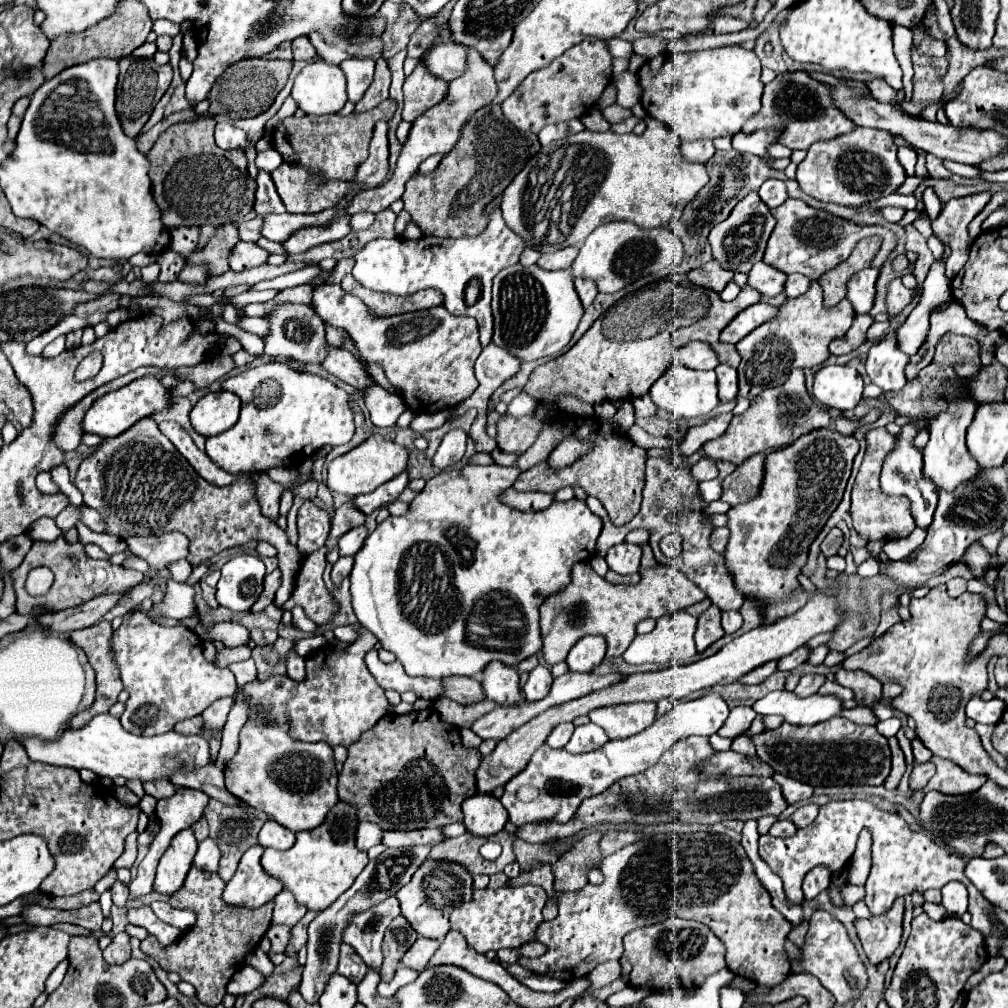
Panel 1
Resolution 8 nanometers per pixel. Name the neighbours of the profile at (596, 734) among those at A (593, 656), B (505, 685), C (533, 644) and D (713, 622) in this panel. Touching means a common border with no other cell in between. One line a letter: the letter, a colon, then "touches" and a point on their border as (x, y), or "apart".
A: apart
B: apart
C: apart
D: apart

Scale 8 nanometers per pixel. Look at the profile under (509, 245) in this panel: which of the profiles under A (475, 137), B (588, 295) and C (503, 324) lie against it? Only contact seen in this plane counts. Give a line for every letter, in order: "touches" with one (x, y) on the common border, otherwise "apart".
A: touches (460, 237)
B: apart
C: touches (490, 297)

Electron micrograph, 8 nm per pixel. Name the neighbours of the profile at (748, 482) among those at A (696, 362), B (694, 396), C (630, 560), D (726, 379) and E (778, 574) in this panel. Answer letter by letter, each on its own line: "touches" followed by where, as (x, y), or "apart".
A: apart
B: apart
C: apart
D: apart
E: touches (759, 488)

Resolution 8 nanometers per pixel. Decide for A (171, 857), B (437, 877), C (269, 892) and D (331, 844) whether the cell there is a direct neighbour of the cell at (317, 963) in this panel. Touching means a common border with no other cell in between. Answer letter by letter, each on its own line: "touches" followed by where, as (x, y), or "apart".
A: apart
B: touches (409, 880)
C: apart
D: touches (345, 888)

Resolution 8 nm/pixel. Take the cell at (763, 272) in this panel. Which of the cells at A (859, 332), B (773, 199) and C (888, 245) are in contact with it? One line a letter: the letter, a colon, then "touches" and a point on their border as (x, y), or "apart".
A: apart
B: apart
C: touches (775, 267)

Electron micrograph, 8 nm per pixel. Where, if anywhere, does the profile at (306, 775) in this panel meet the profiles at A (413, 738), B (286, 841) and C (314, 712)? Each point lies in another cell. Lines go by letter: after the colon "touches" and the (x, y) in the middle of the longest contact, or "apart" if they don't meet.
A: touches (336, 786)
B: touches (282, 825)
C: touches (288, 728)

